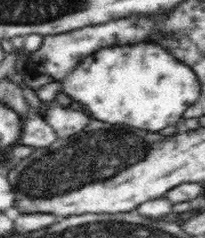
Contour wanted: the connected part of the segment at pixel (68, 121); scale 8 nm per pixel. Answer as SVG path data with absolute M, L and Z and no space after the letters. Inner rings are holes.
M55 100L46 103L41 117L55 130L59 138L68 138L79 133L91 121L87 112L81 113L79 107L63 107Z

